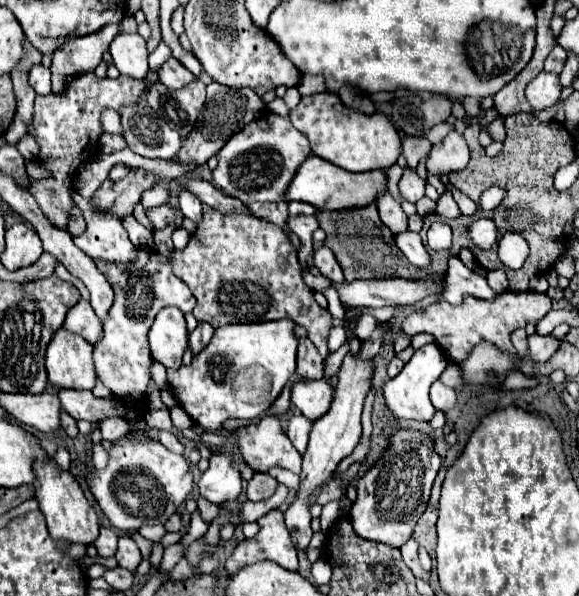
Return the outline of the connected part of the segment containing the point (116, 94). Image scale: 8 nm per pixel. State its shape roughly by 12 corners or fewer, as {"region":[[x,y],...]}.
{"region":[[82,73],[36,95],[30,179],[46,219],[68,231],[76,171],[98,147],[102,111],[134,105],[148,79]]}

